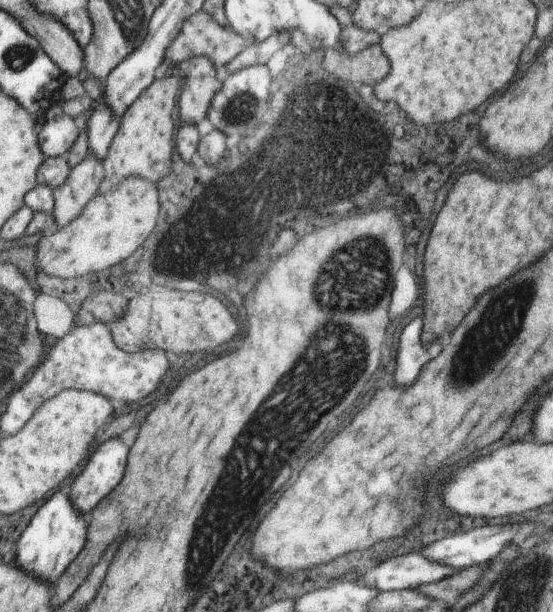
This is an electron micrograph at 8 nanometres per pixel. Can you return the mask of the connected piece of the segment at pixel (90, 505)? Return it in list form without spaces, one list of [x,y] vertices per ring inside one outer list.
[[[120,439],[106,441],[104,445],[99,447],[98,451],[90,456],[90,461],[86,462],[86,467],[82,469],[82,473],[70,485],[68,497],[75,512],[88,516],[86,513],[90,513],[120,483],[120,479],[124,475],[124,467],[126,467],[126,457],[128,457],[128,449]]]

